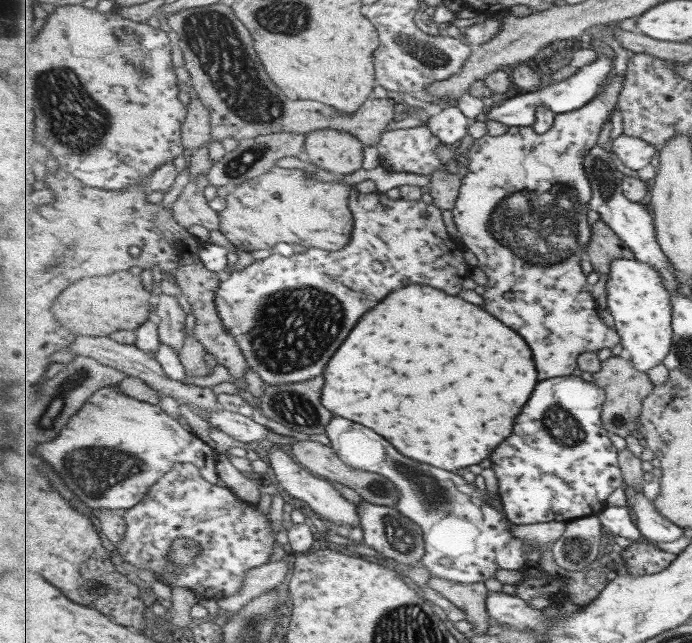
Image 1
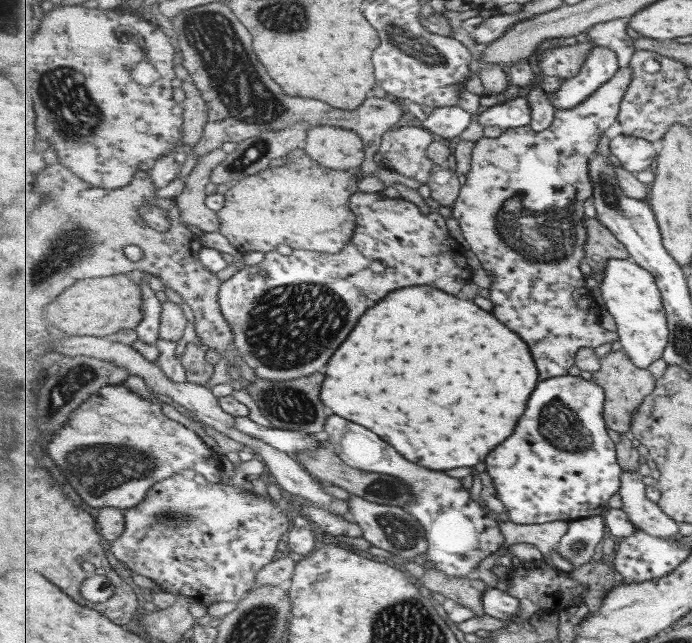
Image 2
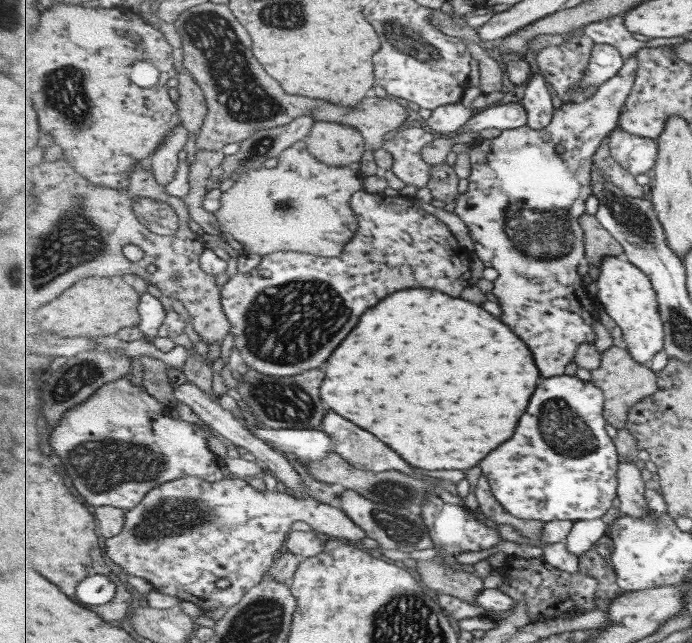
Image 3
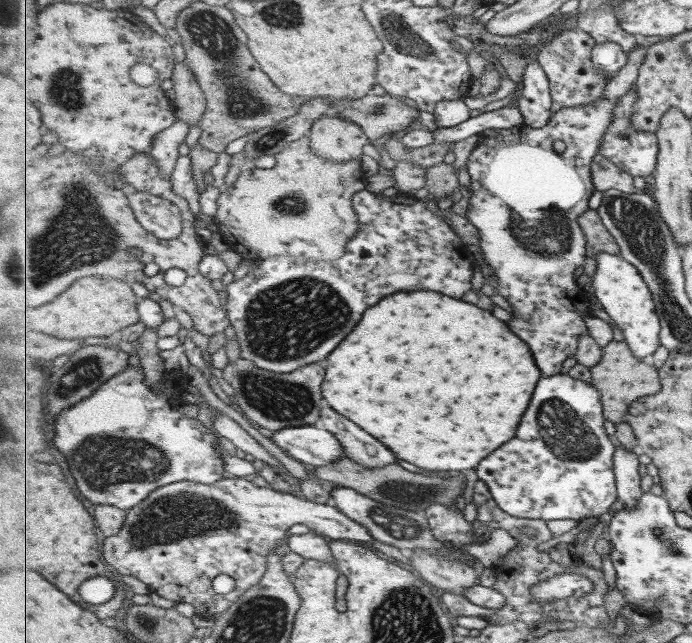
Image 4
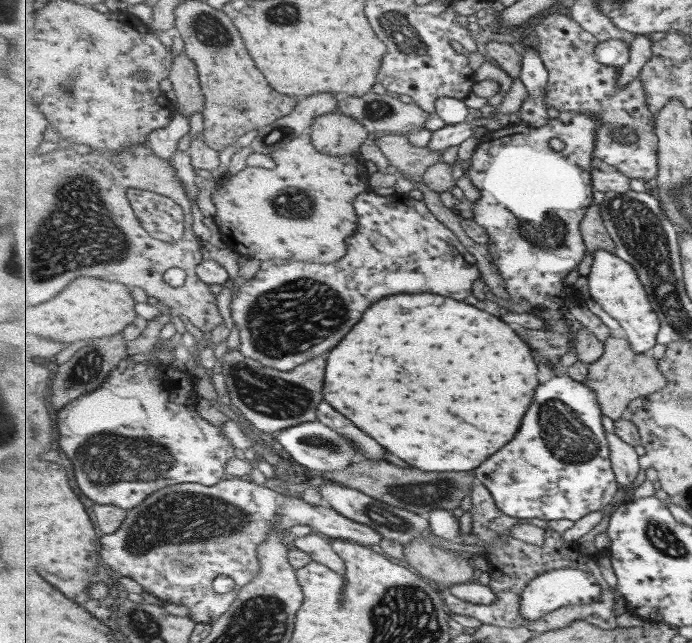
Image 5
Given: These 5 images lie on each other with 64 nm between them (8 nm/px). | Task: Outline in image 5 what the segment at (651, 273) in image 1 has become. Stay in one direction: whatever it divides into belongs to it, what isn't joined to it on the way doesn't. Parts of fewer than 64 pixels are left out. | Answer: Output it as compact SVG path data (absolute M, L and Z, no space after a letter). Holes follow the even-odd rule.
M598 250L594 254L594 262L588 278L589 292L595 300L620 326L626 330L627 340L639 353L650 353L658 343L658 335L662 329L658 314L651 305L646 286L639 278L638 271L615 253Z

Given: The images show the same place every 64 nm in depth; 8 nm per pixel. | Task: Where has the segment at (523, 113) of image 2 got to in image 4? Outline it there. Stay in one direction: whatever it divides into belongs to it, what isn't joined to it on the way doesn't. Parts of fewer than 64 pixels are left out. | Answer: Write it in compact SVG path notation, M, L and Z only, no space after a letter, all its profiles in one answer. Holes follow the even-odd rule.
M509 105L495 111L476 112L469 120L457 127L436 129L433 133L435 140L441 143L455 144L473 134L489 130L489 128L505 130L525 124L521 109L518 106Z

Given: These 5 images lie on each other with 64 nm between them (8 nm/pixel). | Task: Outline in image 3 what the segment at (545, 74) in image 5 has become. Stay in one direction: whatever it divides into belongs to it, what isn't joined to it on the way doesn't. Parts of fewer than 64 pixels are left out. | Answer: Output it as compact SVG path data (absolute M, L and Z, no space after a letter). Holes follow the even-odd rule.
M540 70L531 74L521 103L527 109L527 124L532 129L541 130L551 124L558 104L553 102L547 80Z

